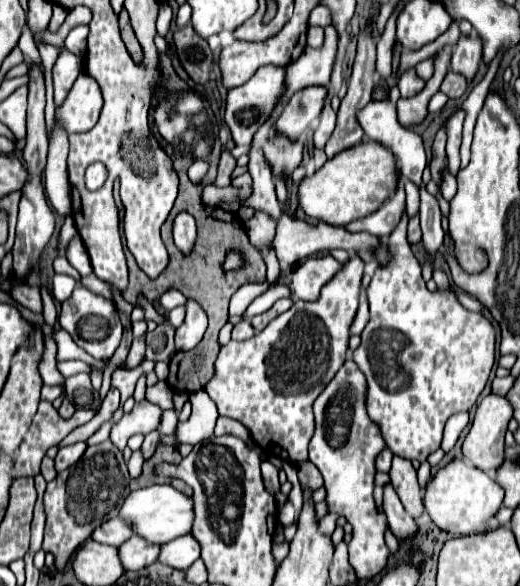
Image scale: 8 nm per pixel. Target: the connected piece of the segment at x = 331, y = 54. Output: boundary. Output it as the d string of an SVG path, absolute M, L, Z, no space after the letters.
M327 26L325 27L325 42L323 42L323 46L321 46L321 48L305 48L305 52L303 52L293 64L287 66L287 92L285 92L285 98L281 98L279 108L281 108L281 104L283 104L295 90L301 90L301 88L313 86L313 84L321 84L321 86L327 86L327 84L329 84L331 74L333 74L333 66L335 66L337 44L339 44L337 30L335 30L333 26Z

